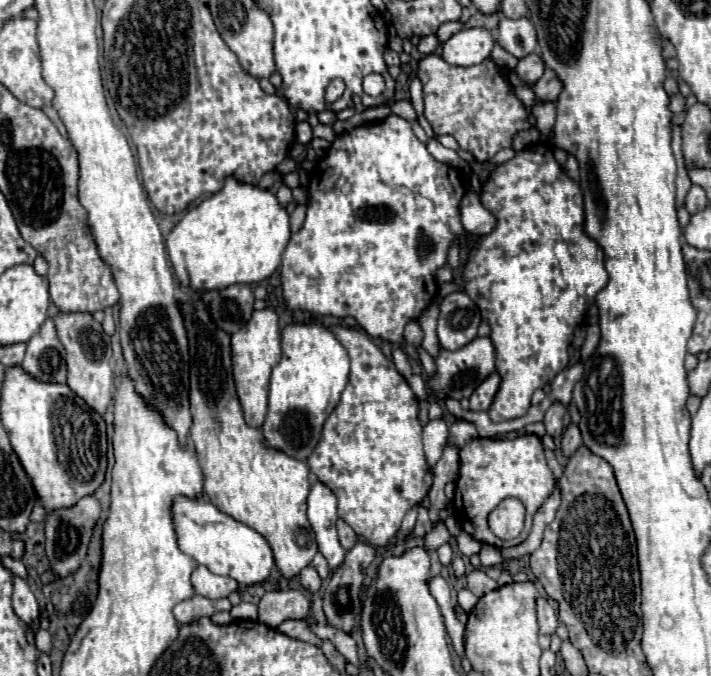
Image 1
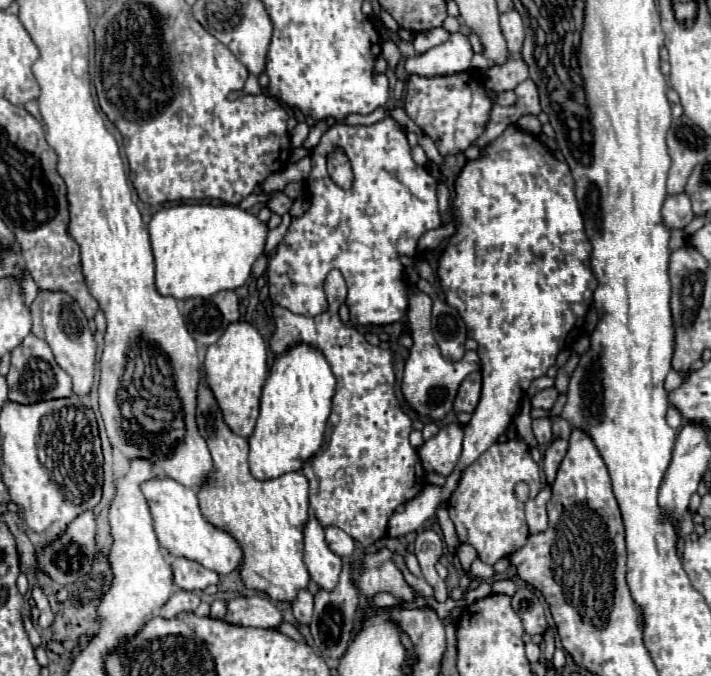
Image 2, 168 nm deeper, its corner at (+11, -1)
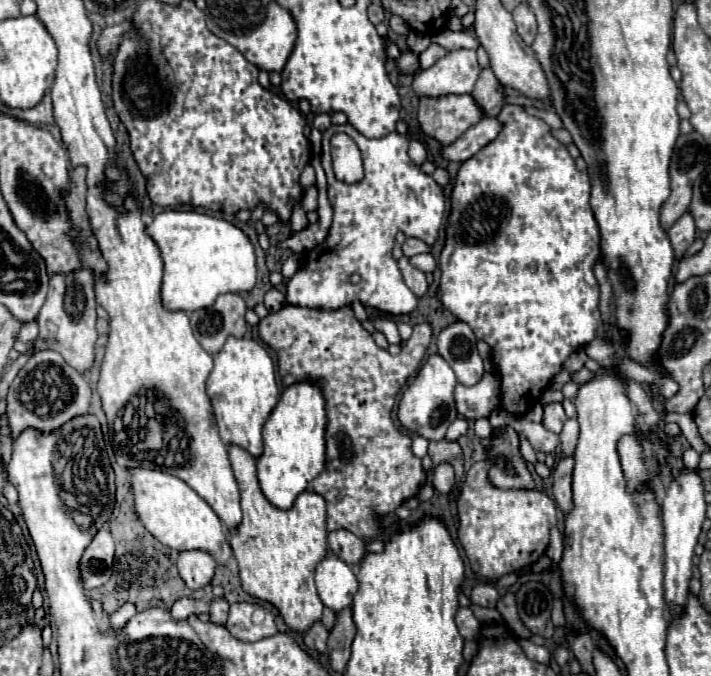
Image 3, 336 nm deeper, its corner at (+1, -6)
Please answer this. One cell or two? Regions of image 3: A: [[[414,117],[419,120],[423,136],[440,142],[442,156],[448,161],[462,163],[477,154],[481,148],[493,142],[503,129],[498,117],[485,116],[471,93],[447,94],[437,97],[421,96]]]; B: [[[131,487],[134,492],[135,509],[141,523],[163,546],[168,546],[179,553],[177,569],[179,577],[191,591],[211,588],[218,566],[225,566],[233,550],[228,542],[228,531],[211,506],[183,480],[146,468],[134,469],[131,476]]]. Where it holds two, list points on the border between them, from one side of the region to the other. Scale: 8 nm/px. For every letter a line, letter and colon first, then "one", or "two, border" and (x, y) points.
A: two, border (485, 116), (454, 141), (442, 147)
B: two, border (179, 553), (191, 549), (200, 549), (205, 551), (218, 565)

